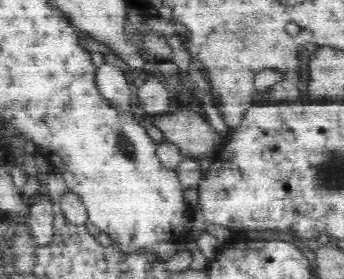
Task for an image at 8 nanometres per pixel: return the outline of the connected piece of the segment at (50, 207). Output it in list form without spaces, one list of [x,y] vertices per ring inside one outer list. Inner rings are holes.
[[[44,191],[39,193],[37,202],[30,206],[28,226],[33,234],[36,234],[39,245],[47,245],[51,241],[54,231],[54,218],[57,214],[58,205]]]

